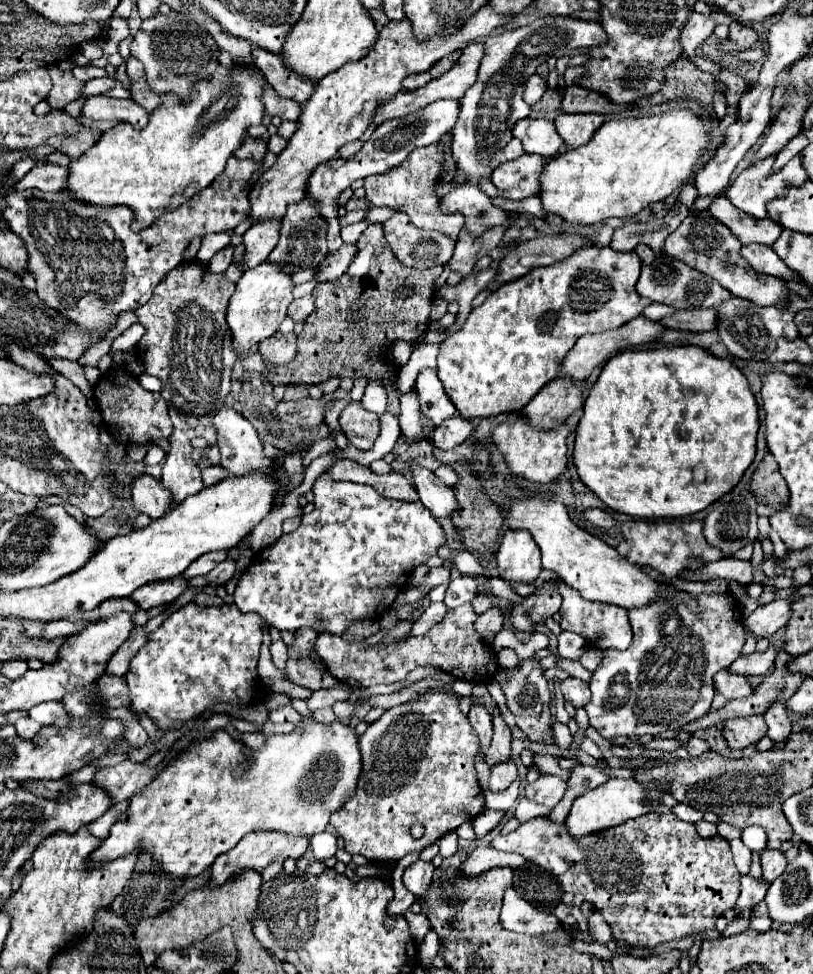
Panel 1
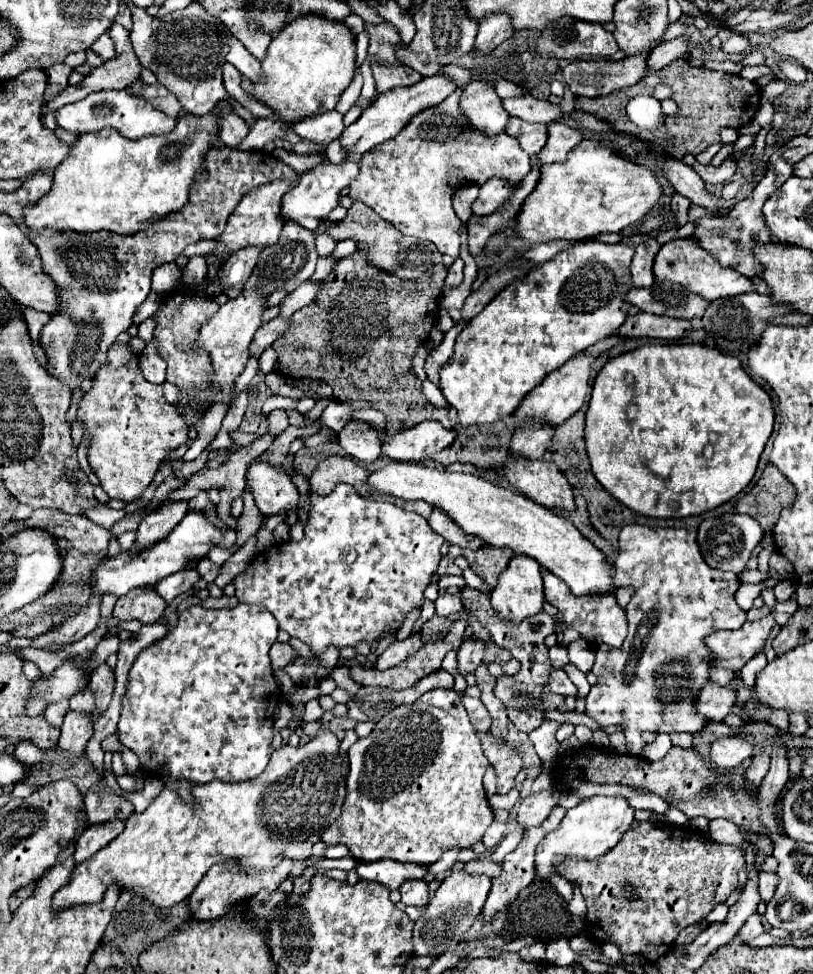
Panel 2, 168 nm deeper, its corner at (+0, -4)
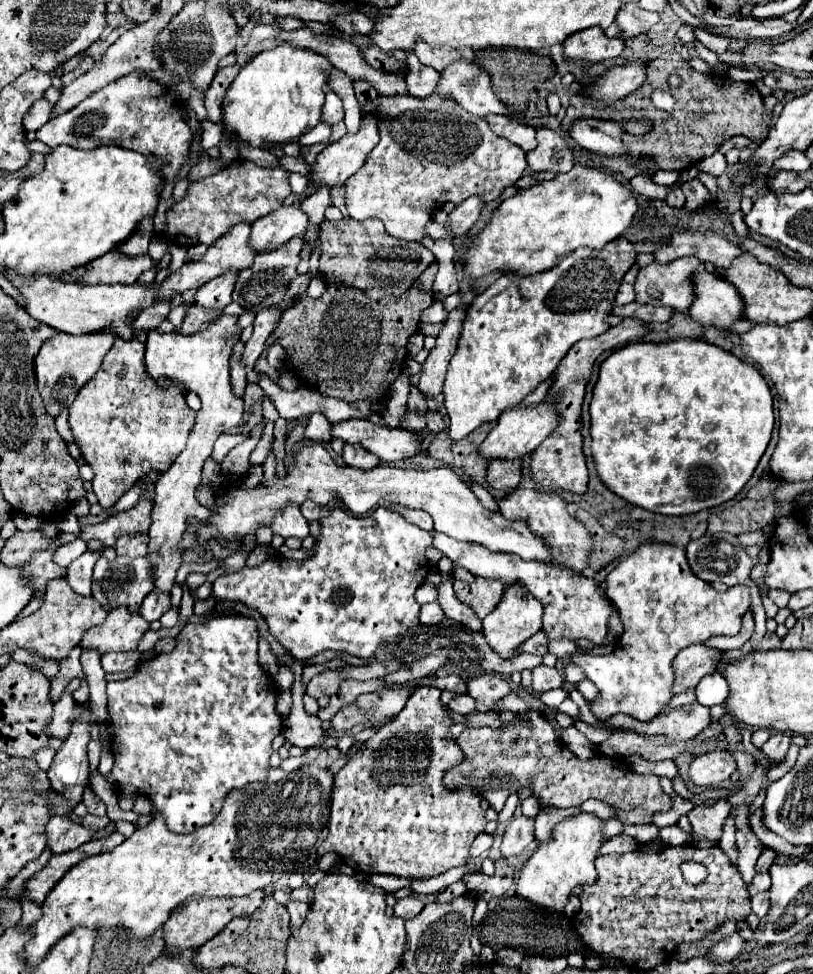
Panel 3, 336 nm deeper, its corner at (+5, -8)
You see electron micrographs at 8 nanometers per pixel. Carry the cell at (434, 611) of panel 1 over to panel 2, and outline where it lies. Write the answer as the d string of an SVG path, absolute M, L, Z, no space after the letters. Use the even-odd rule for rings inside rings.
M411 635L405 641L395 641L377 657L373 667L381 669L381 671L389 669L389 667L395 667L401 661L405 661L407 657L411 657L413 653L417 653L419 647L421 647L421 637L419 635Z

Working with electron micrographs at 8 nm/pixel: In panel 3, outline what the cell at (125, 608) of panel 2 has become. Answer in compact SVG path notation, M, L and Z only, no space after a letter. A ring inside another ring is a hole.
M116 607L108 613L102 625L88 629L82 637L82 649L96 649L100 655L110 651L134 651L138 641L148 631L150 623L126 607Z

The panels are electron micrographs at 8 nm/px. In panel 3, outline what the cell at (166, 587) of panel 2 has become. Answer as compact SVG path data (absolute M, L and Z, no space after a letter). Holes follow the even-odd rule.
M156 587L146 595L146 599L140 607L140 611L144 613L144 617L150 623L160 619L168 609L170 609L170 593L160 593Z

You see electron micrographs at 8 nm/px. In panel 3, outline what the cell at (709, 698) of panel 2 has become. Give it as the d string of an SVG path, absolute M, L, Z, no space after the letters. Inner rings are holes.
M700 703L682 705L676 709L670 709L668 713L656 715L650 723L642 723L632 717L612 717L608 721L596 721L596 717L592 717L592 711L588 709L588 705L582 705L580 719L586 723L592 723L592 725L626 727L640 735L666 735L672 741L686 741L686 739L700 735L702 729L710 725L710 709Z

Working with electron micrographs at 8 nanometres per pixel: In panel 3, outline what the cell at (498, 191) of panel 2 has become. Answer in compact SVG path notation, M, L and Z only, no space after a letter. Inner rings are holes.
M468 197L466 201L462 201L460 205L454 207L454 211L450 213L450 221L446 223L448 229L458 237L470 231L470 227L478 221L480 211L484 207L484 201L480 197Z

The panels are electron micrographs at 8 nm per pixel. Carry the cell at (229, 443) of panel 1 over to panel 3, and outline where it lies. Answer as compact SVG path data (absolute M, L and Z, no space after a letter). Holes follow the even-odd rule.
M294 503L284 505L284 509L280 509L274 519L272 519L272 531L282 535L282 537L298 537L304 539L308 535L308 521L304 519L304 515L300 513L300 507Z

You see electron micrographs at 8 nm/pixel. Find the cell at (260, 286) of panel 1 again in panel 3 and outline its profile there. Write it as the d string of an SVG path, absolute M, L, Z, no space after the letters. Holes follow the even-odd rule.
M220 315L210 327L194 333L194 335L182 335L182 333L160 333L160 331L150 331L148 333L148 341L146 341L146 371L152 375L152 379L160 379L160 377L170 377L170 379L178 379L180 383L186 385L188 391L194 391L200 401L202 401L202 409L196 413L196 423L194 429L188 437L188 445L186 449L178 455L178 459L172 463L172 467L168 471L164 471L160 475L160 479L156 481L156 509L152 511L152 529L150 529L150 545L148 545L148 553L152 553L152 549L160 549L160 557L156 559L156 587L160 591L170 591L176 579L176 571L178 567L184 563L184 551L178 549L182 535L186 531L186 519L188 517L198 517L200 521L206 521L210 517L210 509L206 509L204 505L198 503L196 499L196 487L202 479L202 465L204 461L210 457L212 453L212 445L216 441L216 437L220 433L230 431L232 427L240 425L242 421L242 413L244 413L244 401L240 397L236 397L232 393L232 383L230 383L230 355L234 345L240 341L240 327L238 327L238 317L236 315Z

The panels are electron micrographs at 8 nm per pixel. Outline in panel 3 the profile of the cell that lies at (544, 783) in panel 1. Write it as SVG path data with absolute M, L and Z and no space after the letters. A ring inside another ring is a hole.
M524 815L512 817L512 821L506 827L504 841L502 841L502 857L510 859L520 855L530 843L534 841L534 819L528 819Z

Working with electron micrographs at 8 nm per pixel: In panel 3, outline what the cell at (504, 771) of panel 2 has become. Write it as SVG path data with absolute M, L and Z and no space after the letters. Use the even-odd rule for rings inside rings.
M534 709L526 715L532 727L520 727L512 723L508 729L490 727L466 727L456 743L466 755L466 763L450 769L444 777L444 785L458 789L472 785L484 799L488 799L494 811L502 811L510 793L524 785L534 789L540 807L578 807L586 799L602 799L618 809L618 819L626 825L650 823L656 811L668 811L673 802L660 787L660 777L634 773L622 757L606 757L596 753L592 759L582 761L570 749L560 747L550 723Z

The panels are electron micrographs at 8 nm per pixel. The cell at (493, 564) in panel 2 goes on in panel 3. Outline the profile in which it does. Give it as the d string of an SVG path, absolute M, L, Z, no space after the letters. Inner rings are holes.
M474 577L472 583L454 581L454 591L456 591L456 597L460 597L460 601L468 603L476 611L476 615L482 619L500 601L500 595L504 593L504 583L496 581L496 579Z

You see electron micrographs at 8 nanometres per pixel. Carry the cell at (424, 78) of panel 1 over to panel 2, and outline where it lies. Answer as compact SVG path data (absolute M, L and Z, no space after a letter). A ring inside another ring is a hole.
M373 61L373 77L377 81L377 91L383 93L393 87L407 87L421 79L421 75L407 65L381 65L381 61Z

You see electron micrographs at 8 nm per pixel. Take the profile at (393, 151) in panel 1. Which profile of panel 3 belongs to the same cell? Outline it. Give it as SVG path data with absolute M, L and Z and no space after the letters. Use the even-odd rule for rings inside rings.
M280 205L276 211L268 213L268 217L260 217L252 225L250 245L256 251L274 249L276 245L286 243L292 237L304 237L308 229L308 215L302 207L296 205Z

